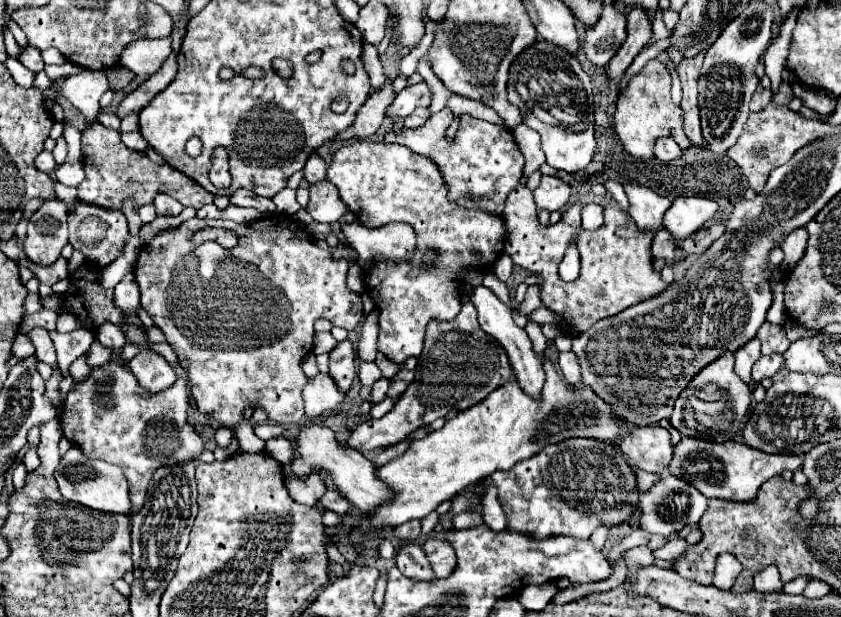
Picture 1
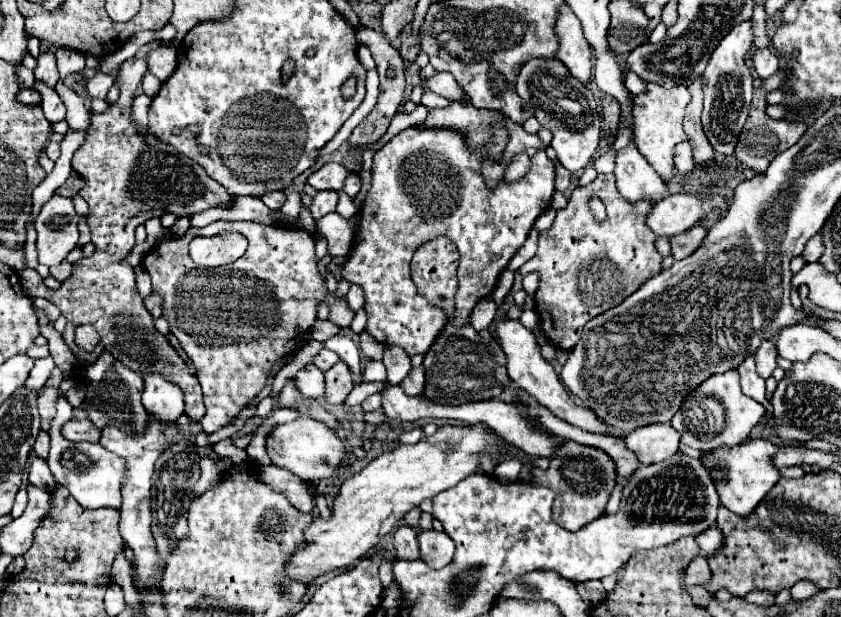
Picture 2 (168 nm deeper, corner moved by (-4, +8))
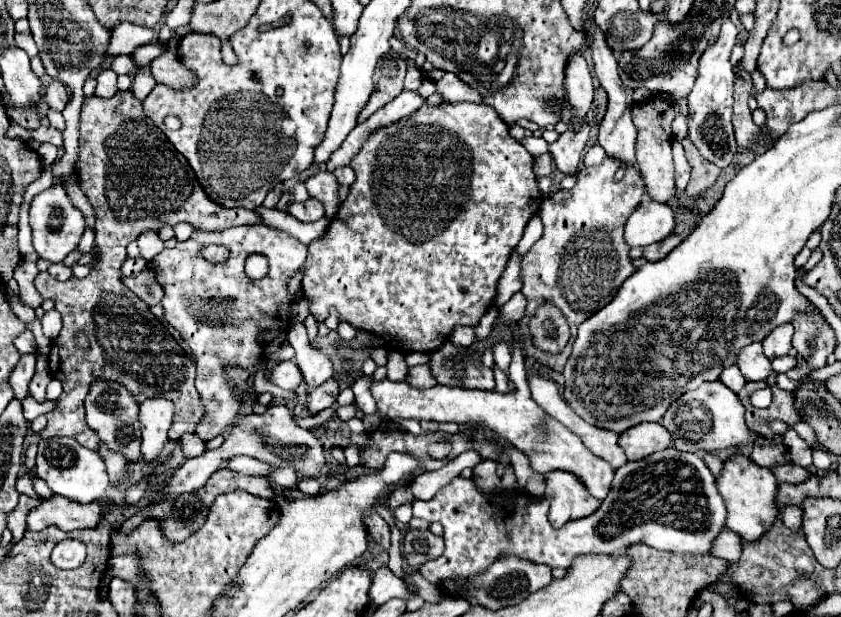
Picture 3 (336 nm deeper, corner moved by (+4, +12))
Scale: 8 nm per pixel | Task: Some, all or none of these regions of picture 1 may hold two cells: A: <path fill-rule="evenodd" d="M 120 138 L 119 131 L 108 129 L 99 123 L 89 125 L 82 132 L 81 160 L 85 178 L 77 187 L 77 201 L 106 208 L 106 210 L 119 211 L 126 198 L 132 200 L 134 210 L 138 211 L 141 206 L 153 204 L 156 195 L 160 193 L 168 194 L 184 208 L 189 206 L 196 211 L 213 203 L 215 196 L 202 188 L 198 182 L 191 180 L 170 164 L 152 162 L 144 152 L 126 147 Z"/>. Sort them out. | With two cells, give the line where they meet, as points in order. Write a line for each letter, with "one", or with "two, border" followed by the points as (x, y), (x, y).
A: one

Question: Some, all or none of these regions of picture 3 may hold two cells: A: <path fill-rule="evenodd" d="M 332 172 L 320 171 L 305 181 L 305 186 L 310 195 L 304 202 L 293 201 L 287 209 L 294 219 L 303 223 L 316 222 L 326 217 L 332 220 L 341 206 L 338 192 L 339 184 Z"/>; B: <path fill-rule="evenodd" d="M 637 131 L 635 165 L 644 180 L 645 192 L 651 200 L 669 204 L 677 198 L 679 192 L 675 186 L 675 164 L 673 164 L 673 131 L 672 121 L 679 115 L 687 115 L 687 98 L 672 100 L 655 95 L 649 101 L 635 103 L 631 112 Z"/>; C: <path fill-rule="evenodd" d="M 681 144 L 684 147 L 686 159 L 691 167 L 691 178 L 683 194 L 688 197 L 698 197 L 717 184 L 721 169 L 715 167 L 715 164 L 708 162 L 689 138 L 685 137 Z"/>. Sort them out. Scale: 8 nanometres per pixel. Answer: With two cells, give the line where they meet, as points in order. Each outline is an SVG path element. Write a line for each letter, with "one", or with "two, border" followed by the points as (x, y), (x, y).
A: two, border (310, 197), (313, 197), (321, 204), (325, 216)
B: one
C: one

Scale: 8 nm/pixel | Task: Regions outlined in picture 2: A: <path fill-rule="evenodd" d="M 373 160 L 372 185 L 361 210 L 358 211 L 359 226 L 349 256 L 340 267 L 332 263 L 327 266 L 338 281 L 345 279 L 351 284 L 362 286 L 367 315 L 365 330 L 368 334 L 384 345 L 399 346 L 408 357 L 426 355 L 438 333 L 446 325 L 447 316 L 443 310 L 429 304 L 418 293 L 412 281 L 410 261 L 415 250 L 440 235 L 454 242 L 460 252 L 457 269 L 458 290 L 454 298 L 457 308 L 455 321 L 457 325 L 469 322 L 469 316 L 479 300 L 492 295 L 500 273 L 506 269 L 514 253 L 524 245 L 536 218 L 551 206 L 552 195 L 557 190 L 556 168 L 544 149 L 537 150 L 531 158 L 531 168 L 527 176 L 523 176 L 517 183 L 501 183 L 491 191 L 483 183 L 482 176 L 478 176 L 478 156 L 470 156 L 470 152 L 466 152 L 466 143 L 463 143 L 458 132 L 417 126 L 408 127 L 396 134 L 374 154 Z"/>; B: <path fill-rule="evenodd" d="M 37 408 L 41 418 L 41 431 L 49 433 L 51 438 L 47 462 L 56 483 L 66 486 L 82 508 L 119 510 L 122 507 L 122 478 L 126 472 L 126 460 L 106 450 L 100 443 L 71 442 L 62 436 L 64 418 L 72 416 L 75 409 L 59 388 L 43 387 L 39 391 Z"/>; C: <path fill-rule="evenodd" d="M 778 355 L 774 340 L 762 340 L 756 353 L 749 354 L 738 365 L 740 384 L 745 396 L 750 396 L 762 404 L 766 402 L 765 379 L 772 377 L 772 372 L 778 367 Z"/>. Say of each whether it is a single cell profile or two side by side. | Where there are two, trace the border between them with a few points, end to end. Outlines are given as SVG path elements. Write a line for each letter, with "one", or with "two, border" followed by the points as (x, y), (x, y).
A: one
B: two, border (61, 393), (54, 400), (56, 413), (49, 432)
C: two, border (754, 354), (755, 371), (764, 379)

